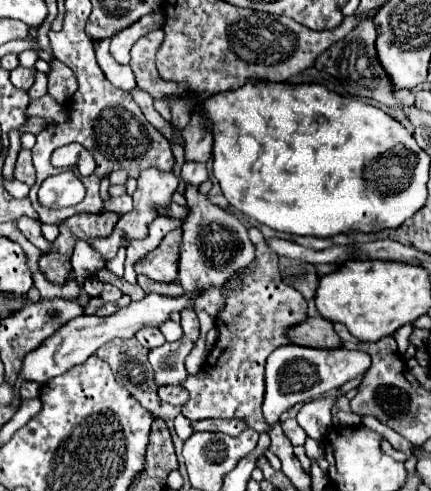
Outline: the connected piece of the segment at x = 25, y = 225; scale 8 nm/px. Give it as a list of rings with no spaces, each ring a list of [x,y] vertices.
[[[20,217],[18,221],[16,221],[16,225],[18,225],[18,229],[26,235],[26,239],[30,239],[40,251],[50,251],[52,249],[52,243],[50,241],[46,241],[44,239],[44,235],[42,235],[42,231],[40,231],[40,227],[42,227],[42,223],[38,221],[38,219],[32,219],[32,217]]]

